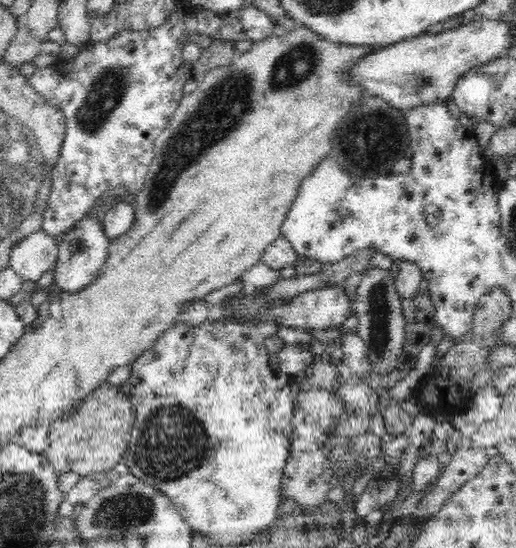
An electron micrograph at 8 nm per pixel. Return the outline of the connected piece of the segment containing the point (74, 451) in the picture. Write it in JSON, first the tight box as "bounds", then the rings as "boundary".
{"bounds":[44,382,135,476],"boundary":[[[105,382],[86,397],[77,413],[55,421],[49,427],[51,447],[44,457],[61,474],[77,471],[81,476],[101,476],[123,463],[135,421],[135,407],[130,395],[119,391],[119,386]]]}

